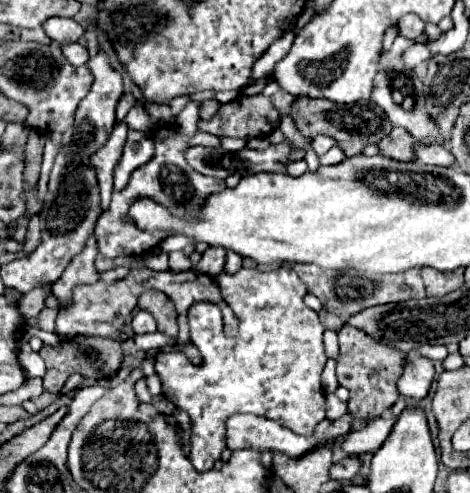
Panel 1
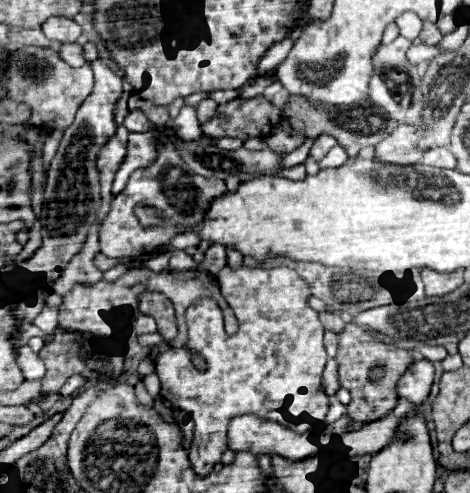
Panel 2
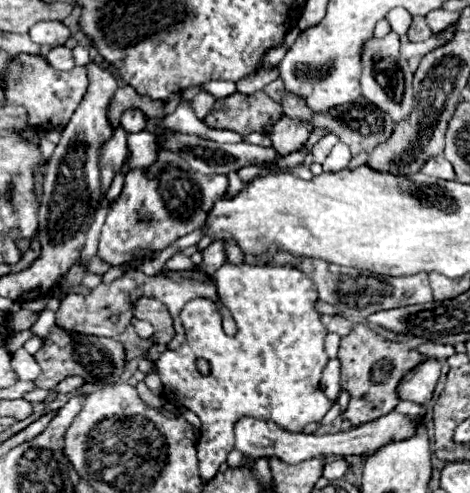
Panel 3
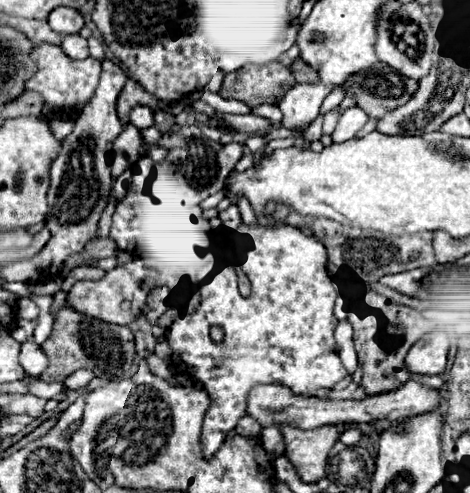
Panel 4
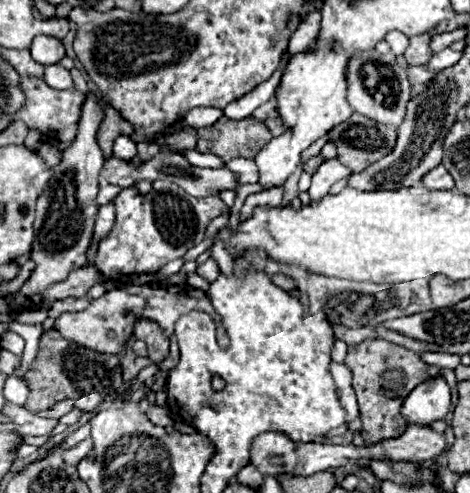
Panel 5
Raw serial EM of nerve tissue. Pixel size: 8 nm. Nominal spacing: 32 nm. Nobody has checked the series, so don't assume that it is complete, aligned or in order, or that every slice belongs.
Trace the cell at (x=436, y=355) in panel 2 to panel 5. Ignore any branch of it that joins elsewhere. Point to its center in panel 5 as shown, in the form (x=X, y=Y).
(x=443, y=361)

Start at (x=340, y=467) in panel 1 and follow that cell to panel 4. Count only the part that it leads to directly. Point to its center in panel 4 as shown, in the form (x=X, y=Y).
(x=351, y=437)

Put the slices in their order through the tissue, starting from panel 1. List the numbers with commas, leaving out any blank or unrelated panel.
1, 2, 3, 4, 5

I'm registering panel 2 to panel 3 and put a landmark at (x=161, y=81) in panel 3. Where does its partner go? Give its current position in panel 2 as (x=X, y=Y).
(x=162, y=90)

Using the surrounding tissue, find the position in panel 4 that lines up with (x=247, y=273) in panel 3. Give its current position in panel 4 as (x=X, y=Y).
(x=261, y=238)

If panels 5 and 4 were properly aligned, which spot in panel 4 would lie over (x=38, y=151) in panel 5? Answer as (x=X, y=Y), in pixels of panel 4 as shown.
(x=55, y=121)

